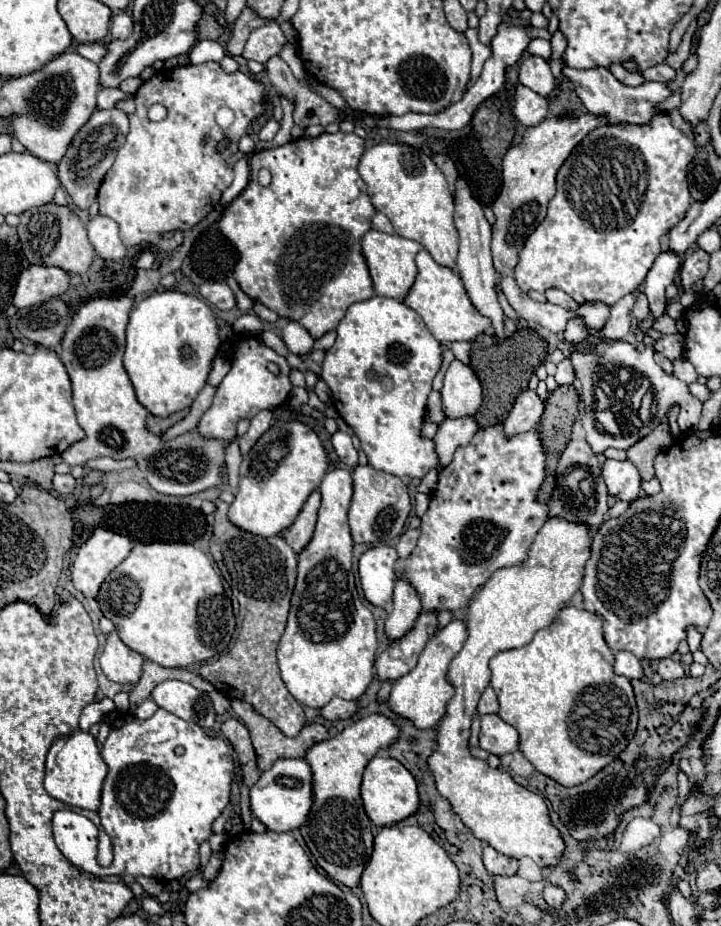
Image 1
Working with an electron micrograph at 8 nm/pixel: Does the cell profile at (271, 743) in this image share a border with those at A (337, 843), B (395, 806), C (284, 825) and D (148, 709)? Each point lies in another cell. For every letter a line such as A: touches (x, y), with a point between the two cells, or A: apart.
A: touches (315, 743)
B: apart
C: touches (280, 759)
D: apart

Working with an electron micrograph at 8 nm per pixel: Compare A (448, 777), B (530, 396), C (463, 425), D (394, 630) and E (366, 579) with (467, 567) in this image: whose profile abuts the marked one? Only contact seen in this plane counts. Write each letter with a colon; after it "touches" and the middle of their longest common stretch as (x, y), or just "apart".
A: touches (509, 565)
B: touches (517, 434)
C: touches (457, 448)
D: touches (414, 588)
E: touches (394, 568)

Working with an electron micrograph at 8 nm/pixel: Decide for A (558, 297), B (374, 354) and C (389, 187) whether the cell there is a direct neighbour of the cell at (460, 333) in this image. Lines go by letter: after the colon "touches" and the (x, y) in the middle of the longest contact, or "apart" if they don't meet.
A: apart
B: touches (423, 323)
C: touches (436, 261)

